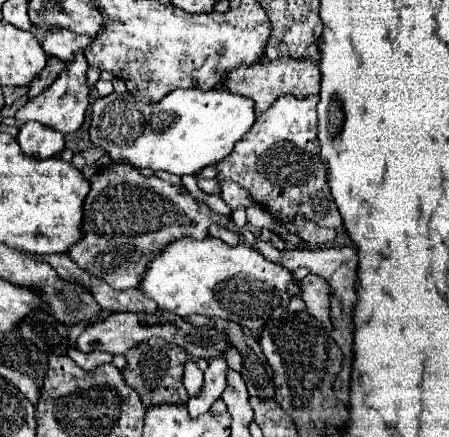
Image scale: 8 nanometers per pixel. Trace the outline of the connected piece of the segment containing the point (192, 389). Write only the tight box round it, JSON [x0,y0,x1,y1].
[183,361,203,395]

